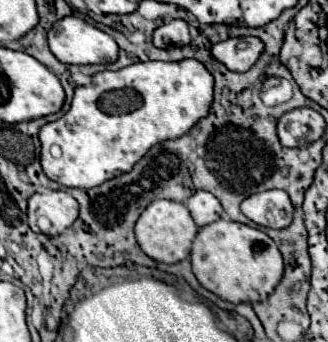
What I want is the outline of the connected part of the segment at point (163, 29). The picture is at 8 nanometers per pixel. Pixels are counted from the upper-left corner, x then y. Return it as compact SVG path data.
M173 19L169 23L163 23L153 33L153 45L163 49L171 45L187 45L191 41L189 25L183 19Z

